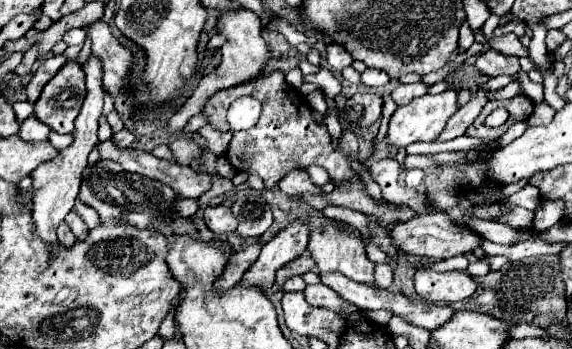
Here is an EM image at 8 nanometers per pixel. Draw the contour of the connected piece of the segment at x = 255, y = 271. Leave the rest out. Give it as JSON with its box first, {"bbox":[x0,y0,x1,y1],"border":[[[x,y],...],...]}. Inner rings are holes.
{"bbox":[241,220,309,288],"border":[[[303,220],[291,222],[283,232],[271,238],[259,258],[251,264],[251,268],[243,274],[241,286],[255,286],[255,288],[271,288],[275,284],[275,272],[299,258],[307,250],[309,242],[309,228]]]}

